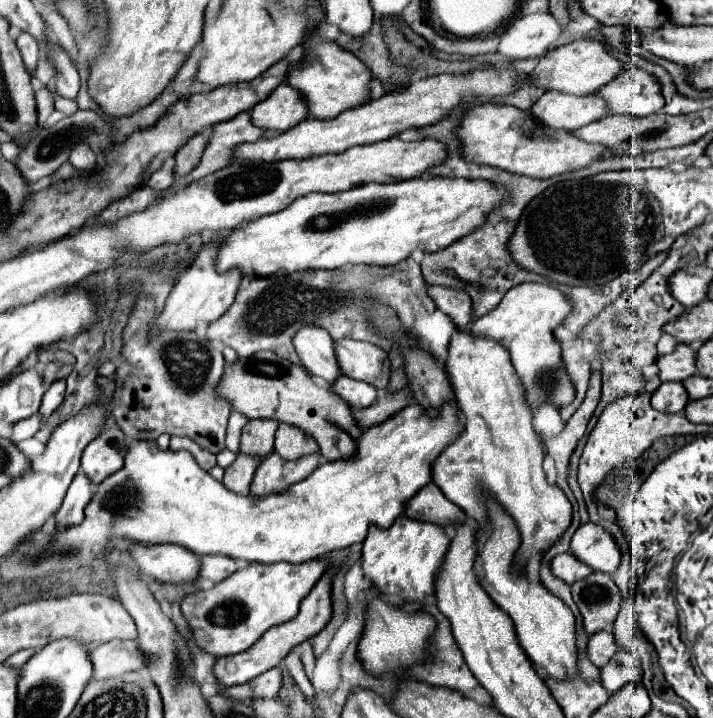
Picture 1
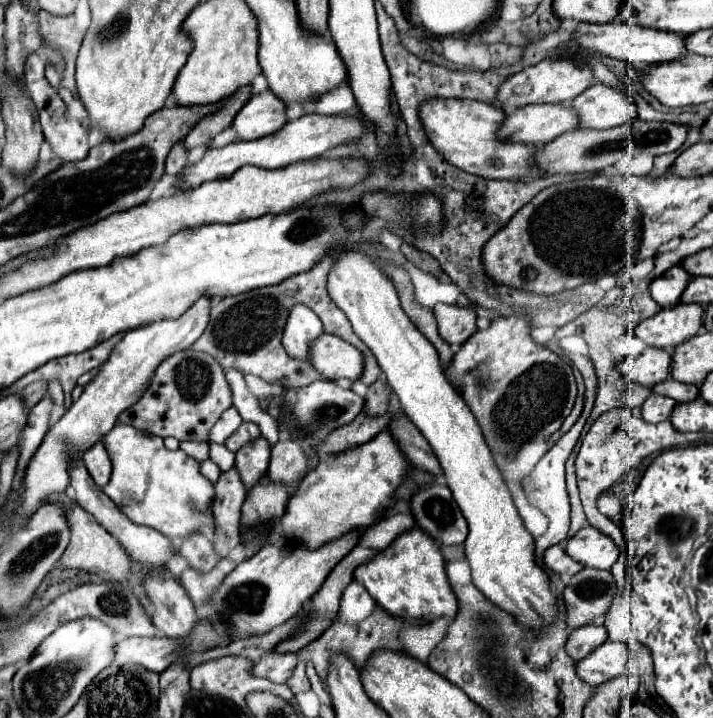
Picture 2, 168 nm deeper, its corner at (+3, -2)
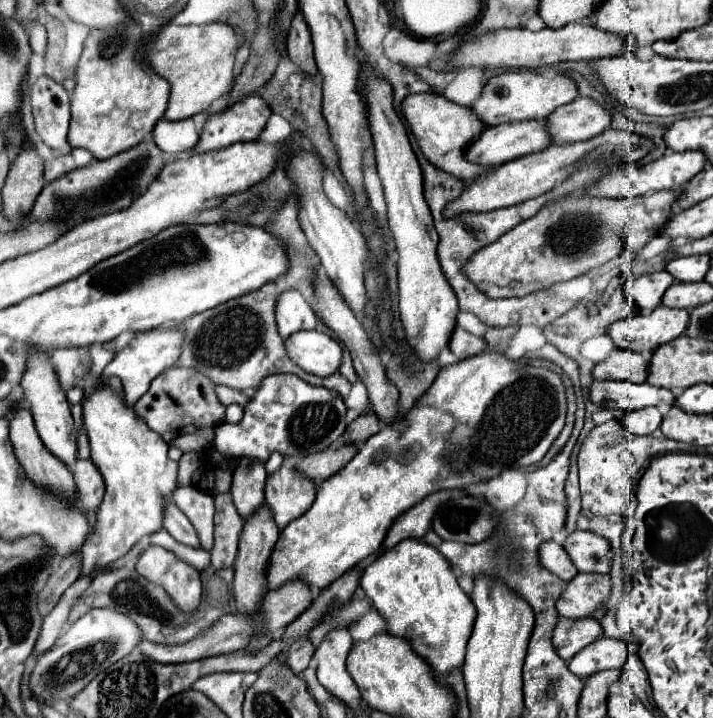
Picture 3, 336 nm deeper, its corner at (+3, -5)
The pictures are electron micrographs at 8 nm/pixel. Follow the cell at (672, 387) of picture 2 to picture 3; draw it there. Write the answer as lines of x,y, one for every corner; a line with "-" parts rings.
593,381
589,397
597,407
605,409
637,411
655,405
663,416
667,415
675,403
675,395
669,389
631,381

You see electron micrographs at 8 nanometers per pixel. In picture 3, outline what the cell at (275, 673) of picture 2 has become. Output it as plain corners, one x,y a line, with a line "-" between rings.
301,637
287,649
287,657
283,657
283,661
287,661
291,669
295,669
295,673
303,673
313,657
313,651
315,647
309,637

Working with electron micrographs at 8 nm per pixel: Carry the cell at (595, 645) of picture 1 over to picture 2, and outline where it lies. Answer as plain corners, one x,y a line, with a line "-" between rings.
581,626
579,630
573,630
569,640
567,640
567,654
573,660
583,660
585,656
591,654
597,646
607,642
607,630
605,626

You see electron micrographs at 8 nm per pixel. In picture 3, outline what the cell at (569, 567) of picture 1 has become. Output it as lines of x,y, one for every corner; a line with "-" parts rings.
545,541
539,547
539,563
563,581
571,581
577,575
573,561
567,557
565,549
555,541

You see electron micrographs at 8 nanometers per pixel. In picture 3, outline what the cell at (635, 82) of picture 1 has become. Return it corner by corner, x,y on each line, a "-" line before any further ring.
575,97
547,117
545,129
553,143
575,143
603,133
609,123
611,117
601,105
587,97

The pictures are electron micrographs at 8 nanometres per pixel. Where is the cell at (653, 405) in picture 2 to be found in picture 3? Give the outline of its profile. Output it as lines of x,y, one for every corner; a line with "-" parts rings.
645,407
639,411
631,411
623,419
623,427
627,427
627,431
635,437
651,435
655,429
659,429
659,425
661,425
661,413
657,411
657,407

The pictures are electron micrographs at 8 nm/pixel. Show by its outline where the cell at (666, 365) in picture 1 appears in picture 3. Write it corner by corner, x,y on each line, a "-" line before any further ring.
615,349
605,361
593,367
593,379
623,379
643,383
647,377
647,359
639,353

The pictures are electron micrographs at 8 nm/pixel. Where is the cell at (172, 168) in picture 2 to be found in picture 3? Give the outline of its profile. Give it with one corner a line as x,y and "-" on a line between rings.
161,119
153,129
153,141
161,151
177,157
197,145
199,131
193,119
183,119
183,121

